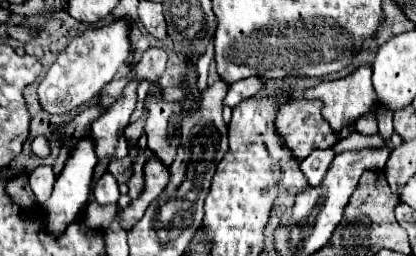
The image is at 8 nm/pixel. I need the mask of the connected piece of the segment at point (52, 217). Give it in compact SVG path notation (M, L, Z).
M84 136L82 140L76 142L70 158L66 160L56 184L54 184L54 192L48 198L48 202L44 204L44 216L46 216L46 228L50 234L60 236L66 226L70 222L74 222L82 210L86 208L88 202L88 194L90 194L90 184L92 184L92 176L94 176L94 166L98 164L96 152L94 152L94 138L92 136Z

